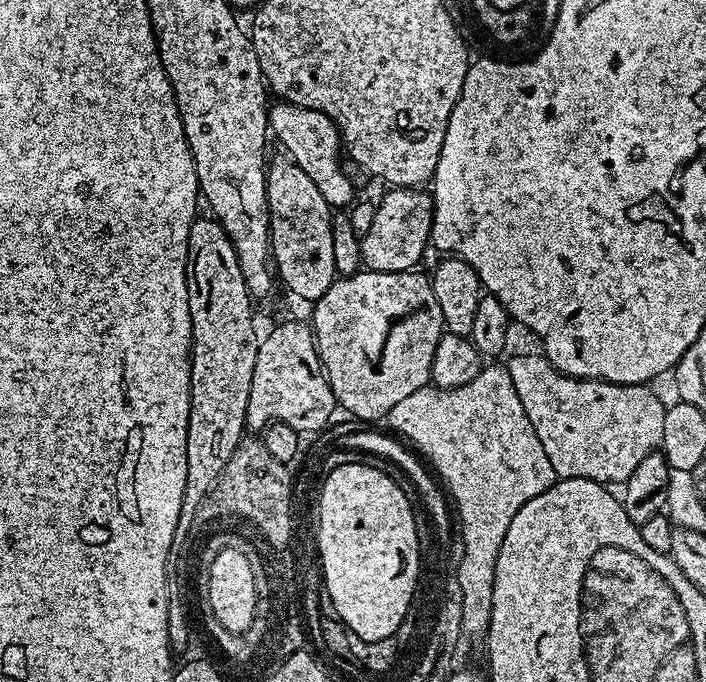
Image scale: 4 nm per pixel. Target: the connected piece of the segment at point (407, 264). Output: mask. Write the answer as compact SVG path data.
M389 187L388 193L385 194L381 200L376 204L376 213L374 214L374 222L370 222L370 230L362 233L360 238L360 258L363 267L370 272L410 272L417 267L416 264L424 256L424 251L429 251L430 237L432 235L432 194L431 191L425 190L423 187L419 188L394 188Z

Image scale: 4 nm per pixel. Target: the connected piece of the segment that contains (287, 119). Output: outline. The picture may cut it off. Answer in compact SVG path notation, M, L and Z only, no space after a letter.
M276 102L268 110L268 127L274 140L288 151L285 152L287 159L295 162L308 175L310 182L318 186L318 191L322 193L322 198L326 198L329 206L340 210L353 203L357 195L356 188L340 165L340 156L342 160L340 132L329 116L318 110L310 110L306 106Z

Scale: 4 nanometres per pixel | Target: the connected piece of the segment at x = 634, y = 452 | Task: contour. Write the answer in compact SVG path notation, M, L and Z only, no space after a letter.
M543 354L510 356L506 360L510 382L514 382L522 410L526 410L526 418L530 418L530 426L534 426L534 434L538 434L538 442L542 442L542 450L546 450L546 458L550 458L550 466L554 466L559 479L586 478L605 486L620 486L630 478L630 474L634 474L638 462L642 462L646 454L660 448L660 431L666 404L660 401L659 394L652 386L580 380L577 376L559 372Z

